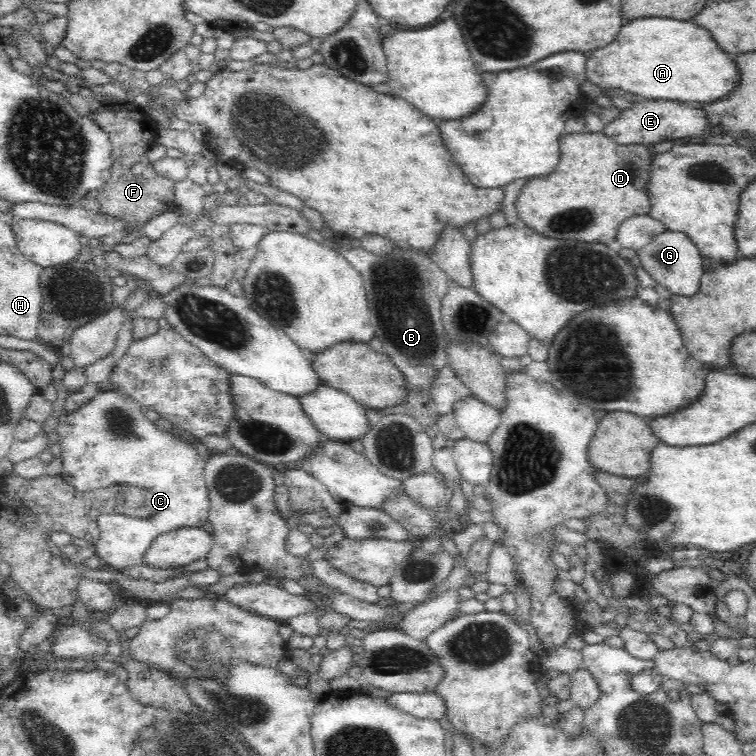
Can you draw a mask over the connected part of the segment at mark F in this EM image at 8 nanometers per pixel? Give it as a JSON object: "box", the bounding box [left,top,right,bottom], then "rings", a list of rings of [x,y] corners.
{"box":[90,100,177,242],"rings":[[[130,100],[114,101],[106,106],[100,105],[90,113],[90,117],[108,135],[114,156],[111,180],[94,193],[99,203],[99,213],[122,220],[127,225],[126,231],[130,233],[129,238],[123,241],[130,242],[137,237],[136,232],[142,230],[142,226],[154,216],[177,211],[175,183],[169,178],[158,175],[146,155],[151,146],[156,144],[157,126],[148,114]]]}

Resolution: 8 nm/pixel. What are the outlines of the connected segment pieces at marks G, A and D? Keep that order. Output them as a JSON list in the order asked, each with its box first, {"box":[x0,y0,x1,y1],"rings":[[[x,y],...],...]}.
[{"box":[636,229,704,296],"rings":[[[666,229],[662,234],[654,236],[646,247],[636,250],[636,253],[644,270],[671,294],[694,296],[694,293],[698,292],[702,274],[704,274],[702,256],[694,242],[685,233]]]},{"box":[584,16,738,104],"rings":[[[664,16],[625,20],[610,44],[586,53],[584,68],[587,80],[602,90],[618,89],[643,98],[675,100],[682,103],[702,104],[720,100],[738,84],[738,67],[734,63],[734,58],[718,47],[710,32],[692,20],[676,20]]]},{"box":[516,132,650,246],"rings":[[[577,132],[560,137],[560,164],[548,176],[531,178],[516,200],[518,222],[549,238],[613,246],[618,226],[637,215],[648,215],[650,149],[615,143],[604,133]]]}]

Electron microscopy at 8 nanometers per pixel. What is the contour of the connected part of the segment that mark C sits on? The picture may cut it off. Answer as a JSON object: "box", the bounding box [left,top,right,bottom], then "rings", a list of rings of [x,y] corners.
{"box":[55,385,210,570],"rings":[[[106,385],[101,391],[88,400],[88,402],[78,406],[76,410],[68,411],[63,408],[58,419],[59,424],[55,432],[56,435],[58,435],[57,443],[60,446],[60,459],[62,459],[62,472],[60,472],[59,475],[76,490],[88,494],[88,496],[86,496],[86,504],[88,504],[90,511],[94,511],[98,515],[97,523],[101,536],[96,544],[94,544],[93,549],[95,555],[99,556],[105,562],[106,566],[120,570],[125,570],[130,566],[142,566],[145,564],[144,555],[157,536],[184,526],[202,527],[202,524],[209,520],[210,499],[203,473],[206,462],[202,460],[194,443],[182,440],[182,438],[174,438],[172,434],[158,430],[156,424],[152,424],[144,415],[144,408],[142,408],[137,400]]]}

